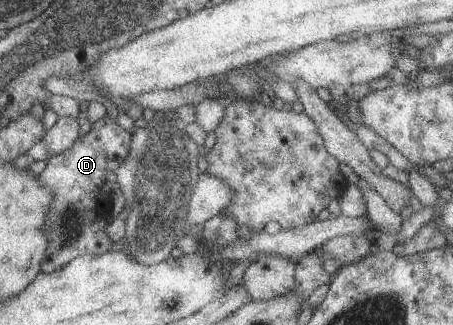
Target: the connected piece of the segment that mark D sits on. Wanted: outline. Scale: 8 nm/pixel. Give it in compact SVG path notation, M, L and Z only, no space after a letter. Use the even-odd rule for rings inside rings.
M105 114L67 151L47 159L48 164L38 178L41 185L54 191L54 198L45 220L48 246L41 272L50 274L82 255L100 256L111 249L113 242L105 234L111 193L118 187L116 171L130 154L131 142L132 134Z

